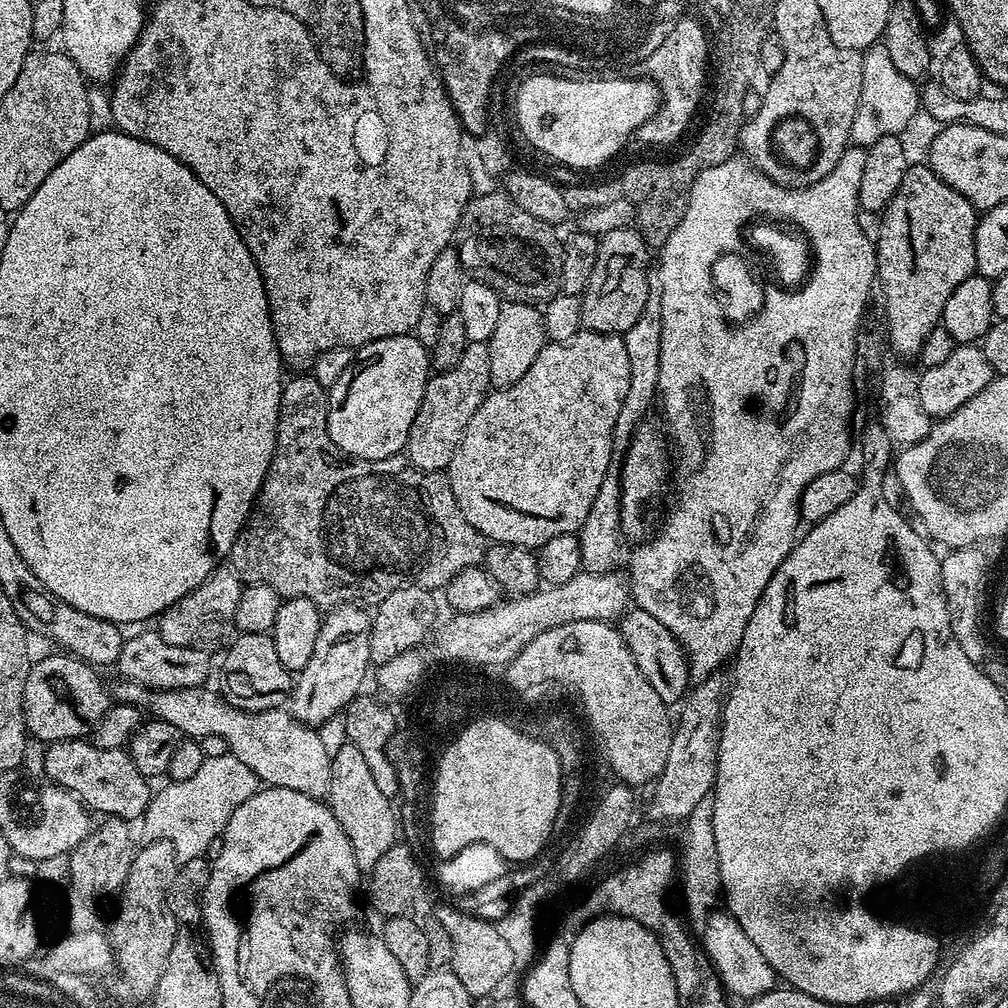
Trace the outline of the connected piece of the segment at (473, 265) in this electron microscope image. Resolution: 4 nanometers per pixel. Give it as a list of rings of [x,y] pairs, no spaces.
[[[499,190],[468,201],[455,241],[469,279],[489,285],[503,301],[542,304],[561,289],[562,243],[555,227],[535,218]]]

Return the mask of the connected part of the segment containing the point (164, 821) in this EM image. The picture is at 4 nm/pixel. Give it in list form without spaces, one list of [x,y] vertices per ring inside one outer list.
[[[232,753],[204,759],[201,769],[191,778],[169,781],[153,795],[140,819],[138,836],[144,844],[168,841],[175,848],[179,863],[203,857],[210,844],[223,835],[234,810],[246,802],[260,786],[260,781],[241,759]]]

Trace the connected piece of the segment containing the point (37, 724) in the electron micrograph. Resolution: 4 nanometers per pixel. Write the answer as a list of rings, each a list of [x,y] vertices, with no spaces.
[[[71,654],[59,655],[37,659],[26,678],[25,725],[29,737],[43,742],[87,737],[110,707],[110,688],[100,681],[99,671]]]

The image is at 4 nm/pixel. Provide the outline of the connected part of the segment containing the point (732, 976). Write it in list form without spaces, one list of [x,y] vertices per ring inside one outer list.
[[[713,911],[703,921],[703,924],[704,940],[702,939],[702,948],[710,964],[712,960],[713,965],[711,964],[711,967],[720,977],[720,983],[733,997],[741,996],[741,1001],[747,1002],[755,996],[766,994],[777,987],[778,977],[775,970],[770,966],[770,962],[766,962],[762,950],[754,942],[750,942],[750,938],[746,938],[742,926],[738,926],[736,919],[727,911]]]

